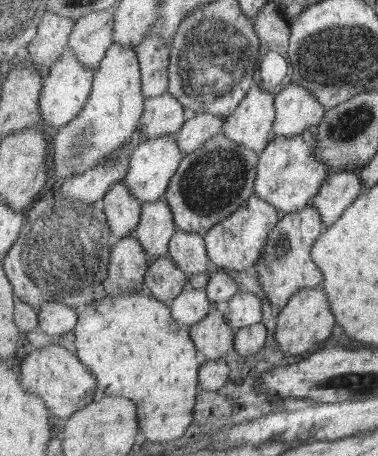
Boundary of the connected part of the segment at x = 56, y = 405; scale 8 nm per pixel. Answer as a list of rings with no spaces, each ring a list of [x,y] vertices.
[[[55,340],[40,351],[28,355],[22,363],[24,389],[44,399],[46,407],[60,418],[69,419],[77,411],[94,401],[94,393],[98,389],[96,375],[80,361],[77,353],[72,353],[66,347],[58,345]]]

